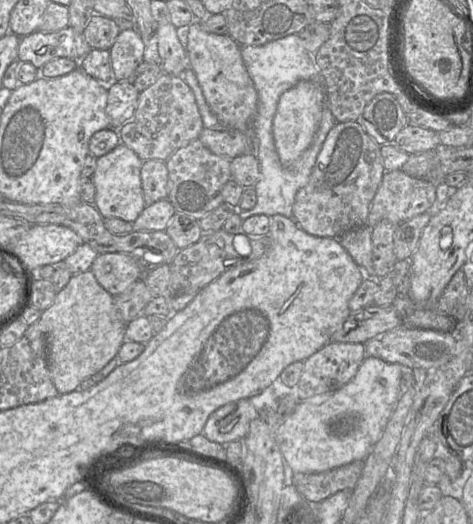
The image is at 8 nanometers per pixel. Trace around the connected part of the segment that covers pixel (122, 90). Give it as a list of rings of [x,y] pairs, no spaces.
[[[114,81],[108,85],[106,114],[111,128],[118,130],[134,116],[139,95],[132,81]]]

